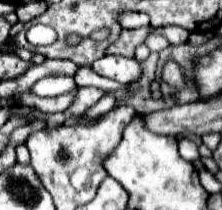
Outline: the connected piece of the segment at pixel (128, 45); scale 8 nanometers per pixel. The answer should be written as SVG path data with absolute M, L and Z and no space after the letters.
M138 28L138 30L122 30L118 42L114 42L108 48L108 54L118 54L118 56L126 56L126 58L134 58L134 50L136 46L140 46L146 36L148 36L150 28Z

